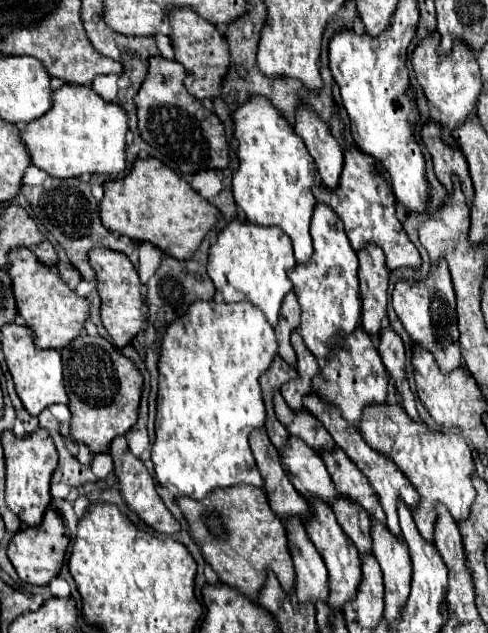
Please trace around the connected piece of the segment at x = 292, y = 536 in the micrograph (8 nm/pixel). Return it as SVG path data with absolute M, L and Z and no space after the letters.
M284 521L284 527L296 571L294 593L298 601L328 601L328 571L318 549L308 539L302 521Z

